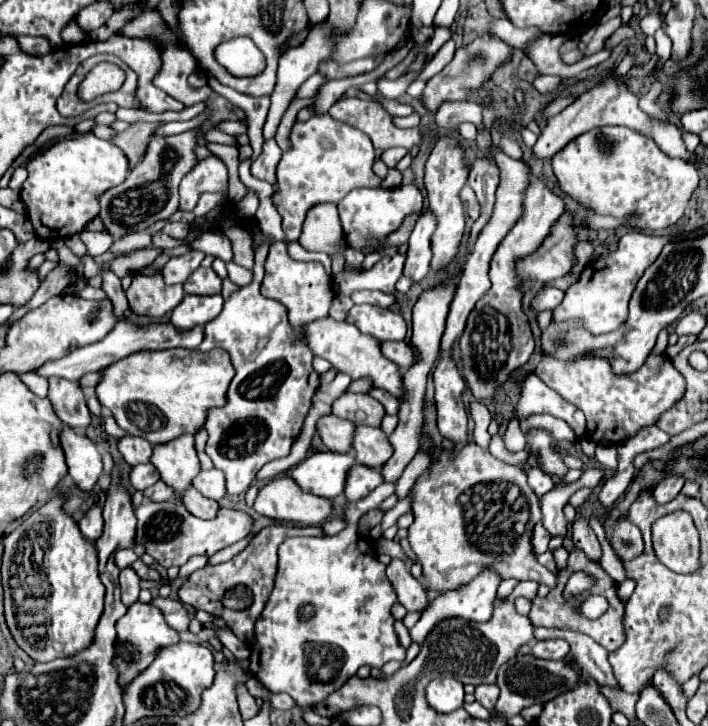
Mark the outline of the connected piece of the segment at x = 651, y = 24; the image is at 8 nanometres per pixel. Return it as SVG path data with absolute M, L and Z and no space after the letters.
M650 11L650 13L640 21L640 27L642 27L642 31L644 31L646 35L654 35L654 33L661 28L662 20L658 13Z

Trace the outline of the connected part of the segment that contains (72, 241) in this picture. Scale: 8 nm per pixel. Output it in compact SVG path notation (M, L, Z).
M78 234L64 238L64 242L76 255L88 255L86 247L80 240Z

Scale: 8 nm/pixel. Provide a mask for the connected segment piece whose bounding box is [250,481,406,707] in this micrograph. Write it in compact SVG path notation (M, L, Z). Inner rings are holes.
M396 481L382 483L366 499L350 503L346 507L346 517L350 515L348 527L334 537L292 537L280 545L276 587L256 621L256 639L250 643L250 669L270 693L284 691L296 699L298 707L308 707L340 689L362 665L382 667L392 659L404 661L406 649L398 641L394 617L390 613L392 605L398 601L396 591L386 577L386 565L362 551L362 547L368 547L368 541L356 531L358 519L370 509L376 509L394 489Z

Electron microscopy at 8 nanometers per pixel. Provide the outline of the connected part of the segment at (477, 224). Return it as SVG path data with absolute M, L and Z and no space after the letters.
M480 157L472 163L470 169L470 179L468 185L474 189L476 199L480 203L480 217L474 221L472 229L470 229L470 239L468 239L468 251L472 249L478 233L486 227L486 223L492 217L494 211L494 203L496 203L496 189L500 183L500 169L494 161L490 161L488 157Z

